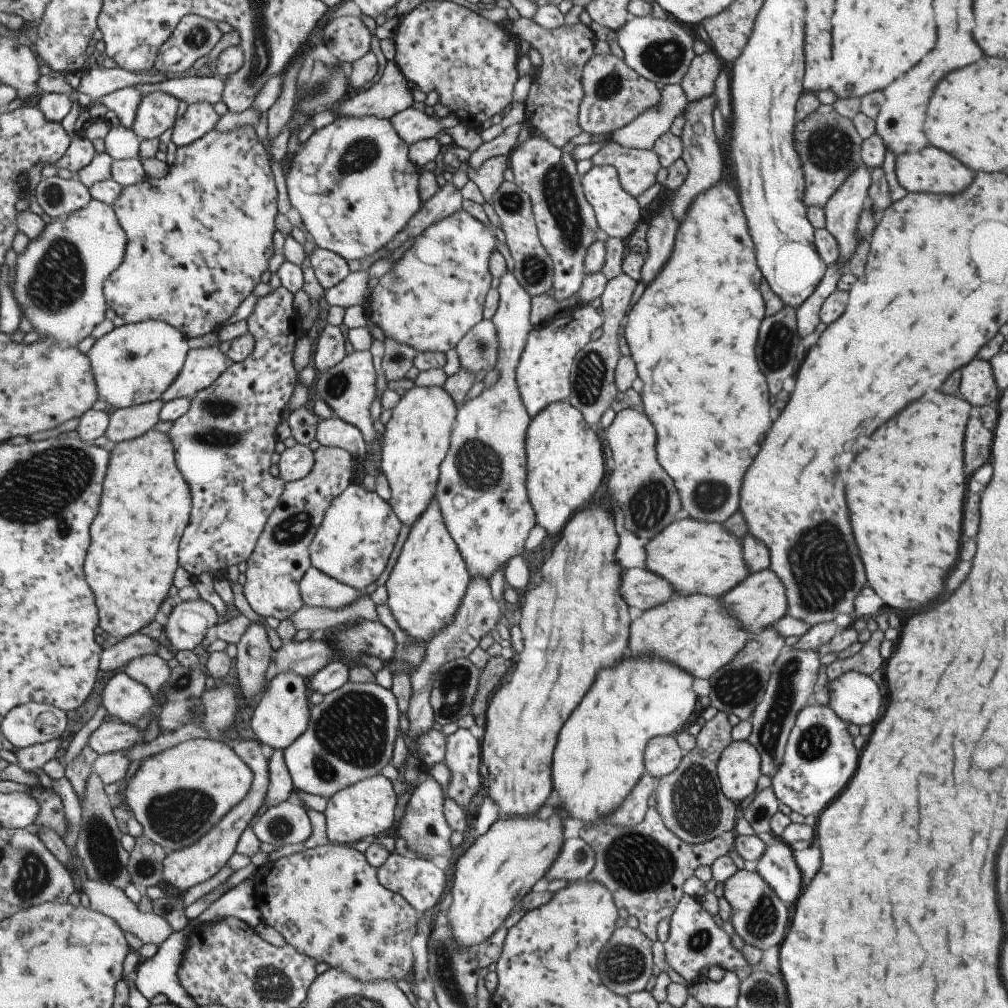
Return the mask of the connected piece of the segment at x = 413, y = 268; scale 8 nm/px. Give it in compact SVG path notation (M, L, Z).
M463 209L426 228L371 291L372 302L367 305L370 325L374 329L380 328L387 338L412 346L418 353L447 353L456 348L458 342L484 319L483 309L493 278L489 272L489 260L496 249L496 240L492 228L484 226Z

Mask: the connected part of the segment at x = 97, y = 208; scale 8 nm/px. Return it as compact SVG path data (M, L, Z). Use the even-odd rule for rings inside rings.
M95 198L70 216L46 224L42 234L28 242L26 250L16 258L12 292L20 311L38 332L38 338L48 336L60 348L68 348L78 346L84 338L91 336L94 327L105 320L105 313L109 308L103 294L103 283L122 263L126 244L127 235L118 223L114 210Z

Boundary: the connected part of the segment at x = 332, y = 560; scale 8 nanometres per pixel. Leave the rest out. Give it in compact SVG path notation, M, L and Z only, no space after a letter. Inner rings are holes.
M350 484L332 500L314 535L310 544L311 566L362 592L386 570L401 526L389 502L360 484Z

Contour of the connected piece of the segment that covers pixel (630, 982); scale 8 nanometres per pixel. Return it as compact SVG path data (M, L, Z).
M627 925L617 928L614 936L606 942L606 946L600 952L600 960L598 960L598 972L604 986L620 996L628 996L645 990L654 972L652 945L653 943L642 930L629 928Z

